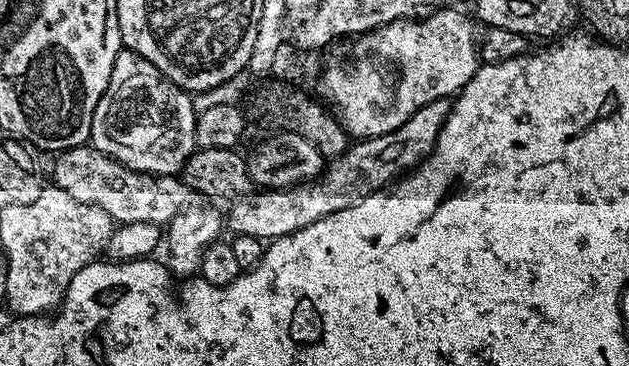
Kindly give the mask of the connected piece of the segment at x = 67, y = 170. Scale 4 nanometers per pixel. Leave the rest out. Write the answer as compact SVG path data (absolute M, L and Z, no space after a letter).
M73 146L71 150L63 150L57 155L54 162L53 185L58 186L72 200L80 200L84 204L92 204L96 208L104 208L114 217L118 224L140 224L141 222L151 222L157 226L165 227L178 214L187 209L186 201L192 198L192 191L183 184L181 177L172 174L141 174L135 170L128 169L124 164L120 164L115 158L110 158L106 154L101 154L93 146Z

